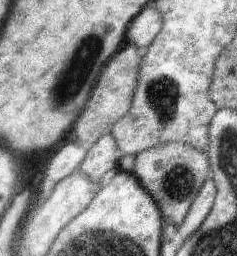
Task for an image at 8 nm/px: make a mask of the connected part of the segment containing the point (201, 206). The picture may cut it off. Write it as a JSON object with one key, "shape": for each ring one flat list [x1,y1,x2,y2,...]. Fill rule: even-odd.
{"shape":[[210,179,201,188,196,202,190,207,189,214,185,216,186,224,182,223,177,228,182,238,188,238,190,234,194,234,196,228,198,228,202,222,205,222,204,218,207,219,210,211,213,210,213,203,216,202,216,196,216,185,214,184,214,180]]}

